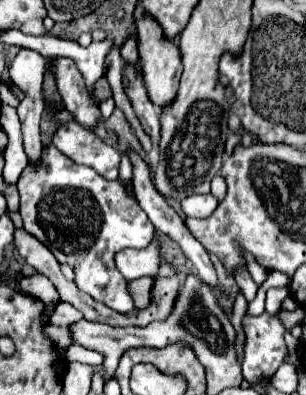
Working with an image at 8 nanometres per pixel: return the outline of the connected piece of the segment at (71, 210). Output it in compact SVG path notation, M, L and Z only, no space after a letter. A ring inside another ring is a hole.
M47 146L43 150L41 166L29 164L17 182L17 190L21 196L19 214L25 224L23 228L35 238L39 238L59 262L65 262L75 270L77 288L81 292L87 292L91 298L107 304L115 312L121 312L121 314L131 312L133 300L127 292L127 280L113 266L113 256L123 248L147 248L153 242L155 228L153 224L149 224L149 218L145 216L137 200L127 194L123 184L119 180L105 180L95 170L77 166L65 154L59 154L55 146Z

